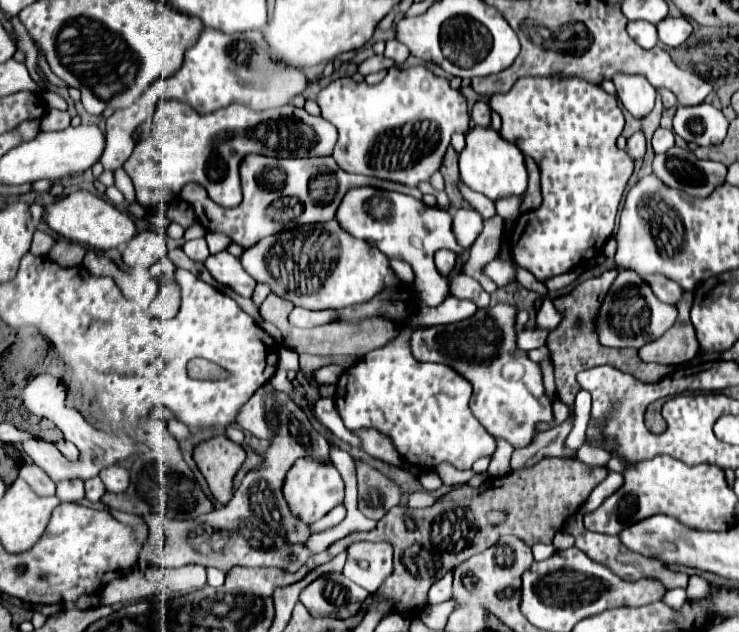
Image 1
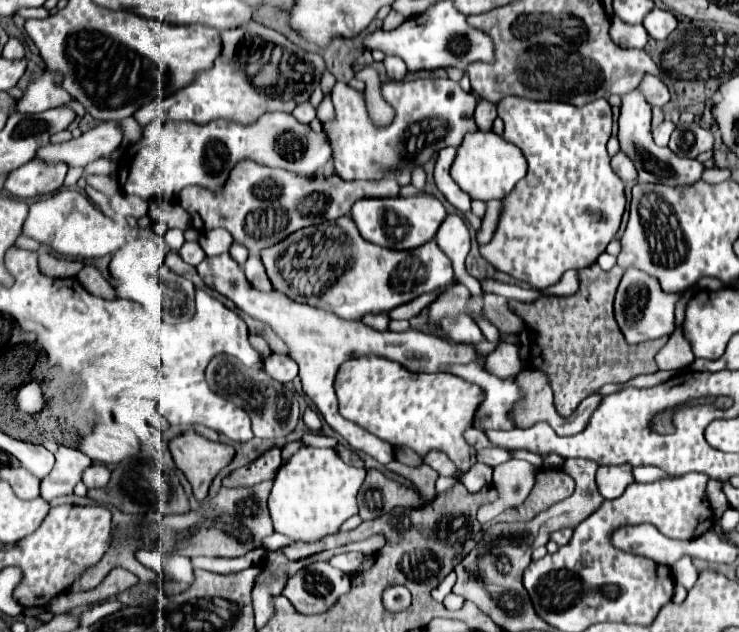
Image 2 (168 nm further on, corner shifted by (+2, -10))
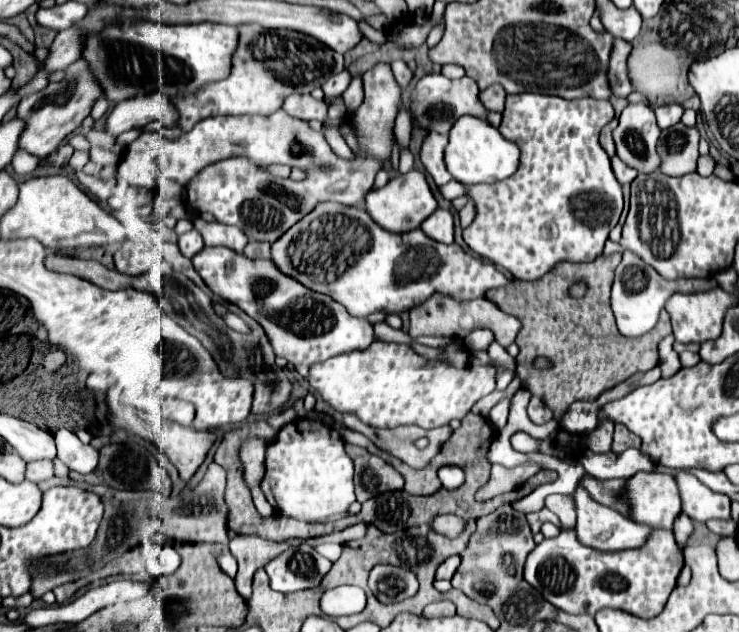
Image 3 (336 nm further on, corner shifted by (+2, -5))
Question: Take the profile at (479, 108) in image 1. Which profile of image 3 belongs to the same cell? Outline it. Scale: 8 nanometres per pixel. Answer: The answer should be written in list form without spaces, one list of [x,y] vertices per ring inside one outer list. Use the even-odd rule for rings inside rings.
[[[491,85],[489,89],[481,91],[479,97],[483,101],[483,105],[487,107],[487,111],[503,111],[503,105],[505,105],[505,89],[501,89],[501,85]]]

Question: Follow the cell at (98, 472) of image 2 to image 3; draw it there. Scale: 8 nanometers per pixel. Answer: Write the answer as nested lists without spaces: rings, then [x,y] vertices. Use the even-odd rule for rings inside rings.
[[[65,427],[55,431],[55,443],[57,443],[57,457],[69,469],[79,473],[91,473],[97,467],[97,461],[99,461],[97,449],[81,443],[81,439],[73,431]]]

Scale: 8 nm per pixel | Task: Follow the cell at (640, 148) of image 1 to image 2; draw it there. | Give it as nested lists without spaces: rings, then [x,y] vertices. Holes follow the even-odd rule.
[[[619,150],[619,152],[611,158],[611,166],[613,166],[613,170],[621,176],[623,182],[633,182],[633,180],[637,178],[637,170],[635,170],[633,162],[629,160],[629,156],[627,156],[623,150]]]

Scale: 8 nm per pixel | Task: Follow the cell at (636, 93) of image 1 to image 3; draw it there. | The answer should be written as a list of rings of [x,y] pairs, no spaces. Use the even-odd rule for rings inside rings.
[[[629,103],[619,115],[619,125],[613,131],[619,159],[639,173],[657,171],[661,163],[655,151],[657,139],[659,127],[653,109],[645,103]]]

